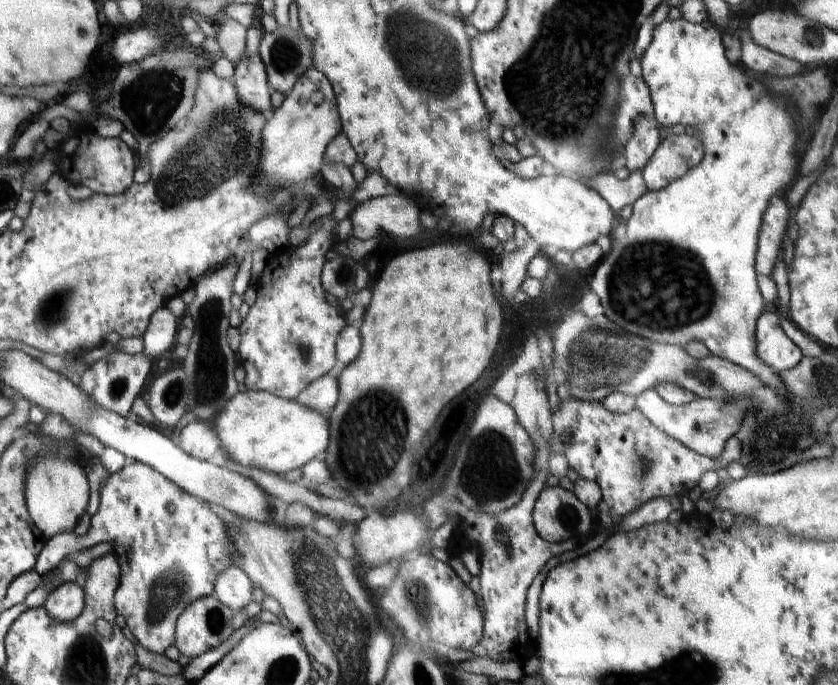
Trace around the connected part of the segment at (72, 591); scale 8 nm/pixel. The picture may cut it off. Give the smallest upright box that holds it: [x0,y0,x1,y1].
[43,580,84,621]

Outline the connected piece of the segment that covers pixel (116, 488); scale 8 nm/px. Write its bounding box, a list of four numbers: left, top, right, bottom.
[36,461,237,654]

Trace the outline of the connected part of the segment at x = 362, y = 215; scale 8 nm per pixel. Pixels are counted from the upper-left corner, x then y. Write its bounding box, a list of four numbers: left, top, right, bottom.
[349,196,420,241]

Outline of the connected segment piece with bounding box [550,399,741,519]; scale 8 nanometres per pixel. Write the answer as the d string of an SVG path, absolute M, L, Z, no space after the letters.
M572 399L561 402L560 408L552 413L551 421L551 452L565 456L569 468L583 479L598 484L604 502L617 519L649 500L682 494L682 484L690 488L696 486L704 472L717 472L730 462L737 462L741 451L739 438L732 435L719 457L698 454L654 426L637 406L627 413L612 414L602 403Z

